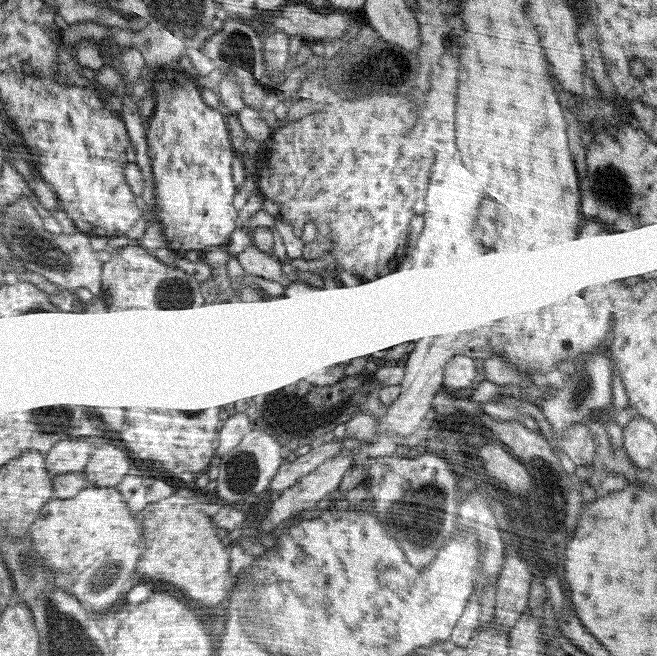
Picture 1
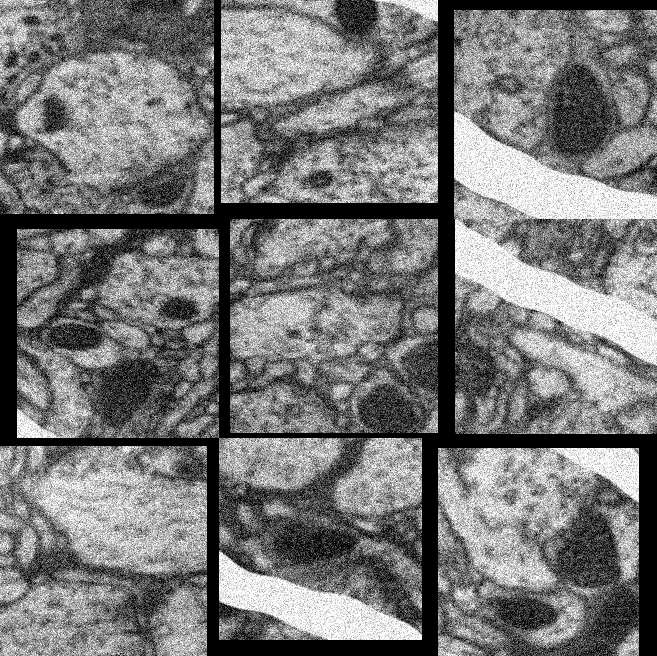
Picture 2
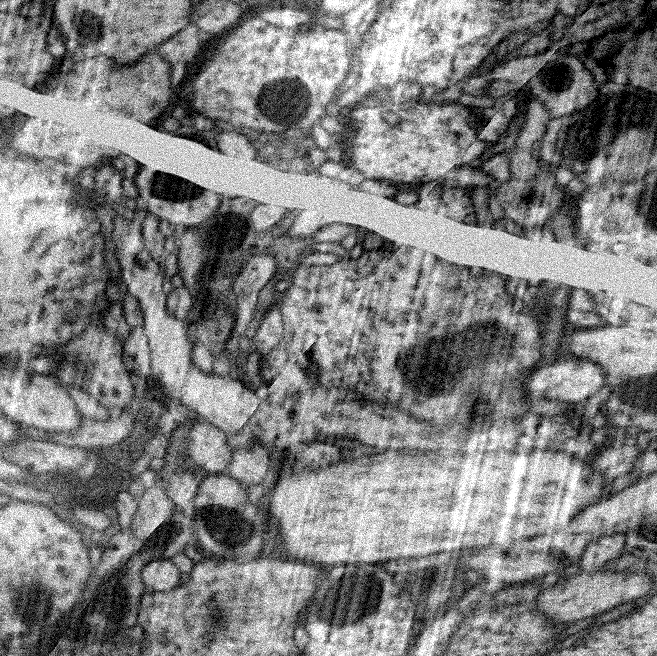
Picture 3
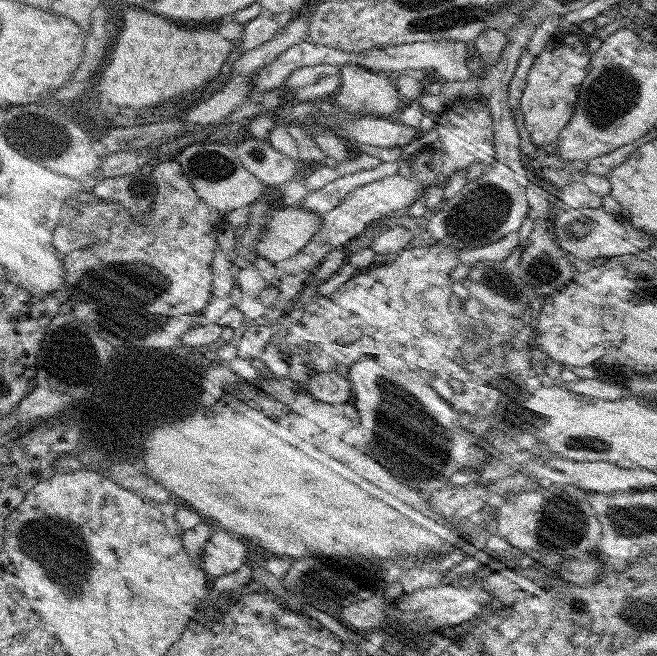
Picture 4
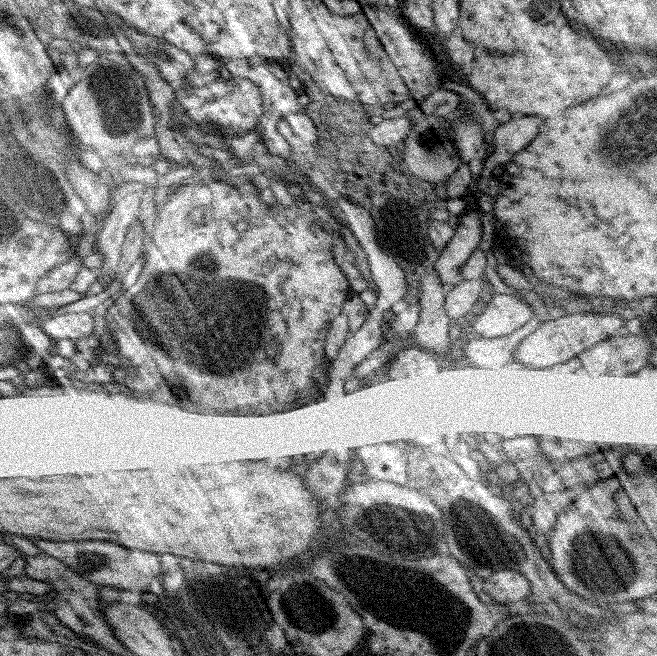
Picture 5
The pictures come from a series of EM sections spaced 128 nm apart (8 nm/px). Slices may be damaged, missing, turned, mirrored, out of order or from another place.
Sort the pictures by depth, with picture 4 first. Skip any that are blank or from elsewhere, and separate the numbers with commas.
4, 2, 1, 3, 5

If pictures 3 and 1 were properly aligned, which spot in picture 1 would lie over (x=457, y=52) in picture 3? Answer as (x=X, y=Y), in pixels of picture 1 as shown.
(x=99, y=128)

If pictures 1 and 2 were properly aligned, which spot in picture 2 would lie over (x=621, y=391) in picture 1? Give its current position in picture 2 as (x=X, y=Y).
(x=46, y=574)

